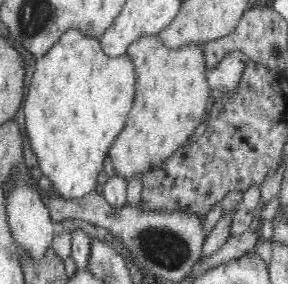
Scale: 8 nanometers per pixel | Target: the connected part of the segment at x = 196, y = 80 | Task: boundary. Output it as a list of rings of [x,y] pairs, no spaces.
[[[142,35],[130,43],[127,53],[134,61],[135,98],[126,119],[126,125],[110,145],[109,155],[115,173],[123,175],[128,182],[136,173],[146,174],[152,166],[159,165],[164,158],[171,157],[176,149],[182,149],[192,137],[194,129],[200,125],[208,103],[209,85],[207,82],[207,65],[204,48],[198,42],[186,42],[179,46],[168,46],[157,35]]]

